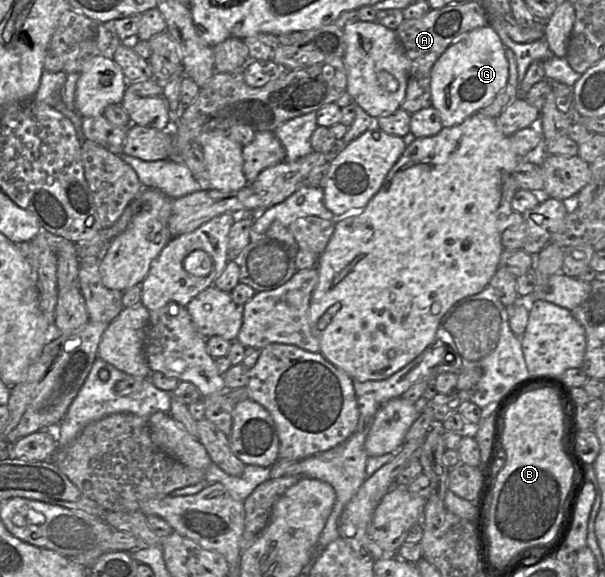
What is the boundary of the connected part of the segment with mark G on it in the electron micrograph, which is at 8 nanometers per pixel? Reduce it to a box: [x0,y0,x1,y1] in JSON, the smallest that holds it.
[431,25,509,127]

